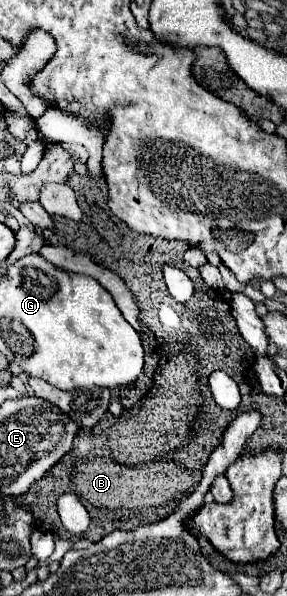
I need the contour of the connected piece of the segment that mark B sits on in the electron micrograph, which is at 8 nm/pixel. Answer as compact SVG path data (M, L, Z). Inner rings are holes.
M73 173L69 185L73 187L79 199L79 207L83 209L83 219L77 223L67 221L67 225L57 225L55 233L45 231L43 237L51 245L65 245L79 253L87 253L97 265L117 273L125 281L125 285L135 293L135 301L141 313L141 323L155 335L159 347L157 351L159 365L151 375L151 385L147 387L145 395L141 395L139 399L129 397L129 407L123 409L123 413L117 419L113 419L113 425L105 425L105 431L79 429L71 453L65 455L57 465L53 465L39 481L35 481L25 495L17 497L17 505L33 513L37 529L51 531L53 535L59 535L61 539L75 543L77 539L81 539L81 535L71 535L67 529L59 529L59 515L57 515L57 499L61 497L61 493L75 493L91 515L91 525L83 533L83 537L95 543L115 529L133 529L139 525L165 519L171 511L179 507L181 499L185 499L187 495L193 493L193 489L197 489L203 467L209 461L209 455L213 453L215 445L221 445L221 437L229 427L229 421L233 421L235 417L235 413L225 413L215 403L209 405L211 391L207 377L211 375L211 371L223 369L225 373L237 379L237 365L241 365L241 357L245 357L245 349L251 347L241 337L235 319L231 317L229 303L217 291L209 289L203 283L197 269L193 269L183 261L183 253L189 249L185 241L155 239L151 235L135 233L133 229L129 229L113 211L109 211L109 205L105 201L105 181L97 185L87 177L79 177L77 173ZM165 265L173 265L181 269L187 277L191 277L195 293L187 303L177 303L169 295L163 281Z

